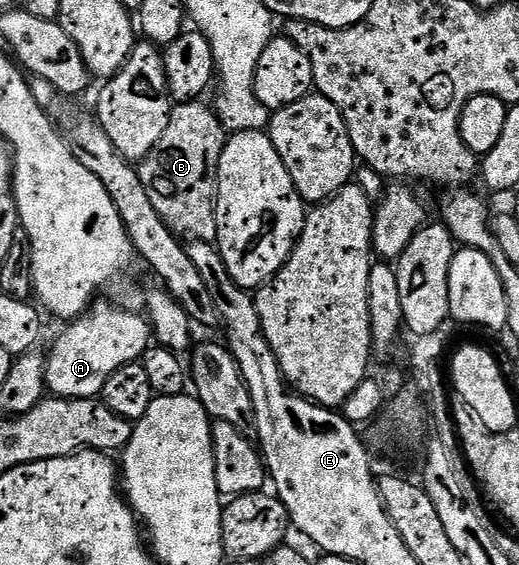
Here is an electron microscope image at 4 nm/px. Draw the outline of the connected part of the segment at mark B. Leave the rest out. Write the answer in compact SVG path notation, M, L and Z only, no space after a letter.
M198 100L174 105L159 144L151 148L139 169L143 188L147 188L155 212L159 212L174 234L194 242L216 243L217 169L227 141L227 131L221 127L214 107L203 103Z

